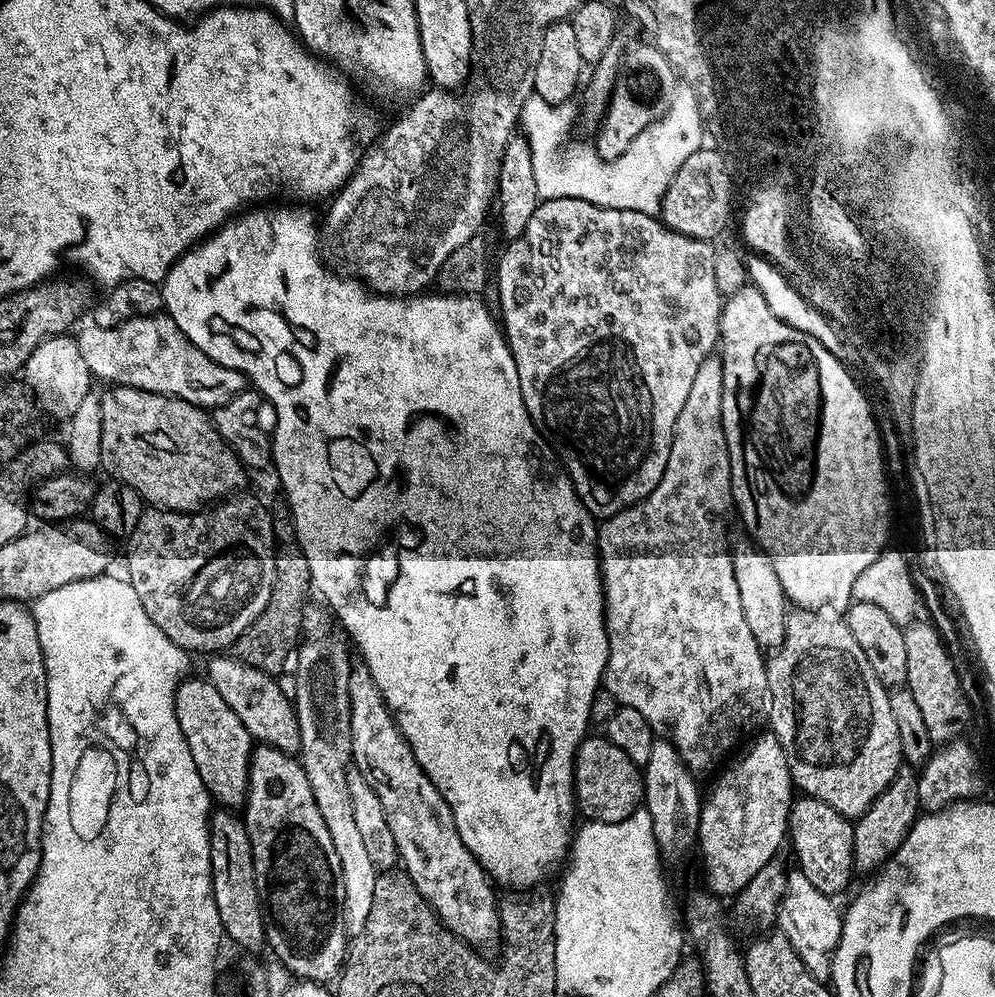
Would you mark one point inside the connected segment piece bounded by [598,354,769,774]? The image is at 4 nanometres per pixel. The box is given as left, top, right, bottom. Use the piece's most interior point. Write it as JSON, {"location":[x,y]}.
{"location":[679,651]}

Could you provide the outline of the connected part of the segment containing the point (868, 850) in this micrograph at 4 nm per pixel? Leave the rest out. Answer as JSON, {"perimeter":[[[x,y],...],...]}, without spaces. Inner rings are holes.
{"perimeter":[[[902,766],[896,777],[882,790],[882,794],[866,809],[854,824],[854,868],[857,873],[875,874],[891,860],[900,849],[908,832],[916,825],[921,815],[920,799],[918,798],[918,776],[913,769]]]}

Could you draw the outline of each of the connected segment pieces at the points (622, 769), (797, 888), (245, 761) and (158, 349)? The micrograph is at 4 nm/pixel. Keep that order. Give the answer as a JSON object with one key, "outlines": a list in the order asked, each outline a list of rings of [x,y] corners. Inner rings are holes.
{"outlines":[[[[589,734],[578,746],[576,764],[572,767],[572,787],[576,793],[576,807],[579,815],[584,816],[585,821],[597,820],[617,824],[630,818],[630,814],[634,814],[637,808],[641,807],[644,799],[644,778],[641,769],[629,756],[622,754],[622,750],[618,750],[618,746],[614,746],[614,742],[610,742],[604,734],[600,736]]],[[[798,870],[789,871],[787,877],[788,886],[778,905],[779,931],[783,932],[790,946],[794,946],[806,970],[810,970],[814,978],[827,981],[832,974],[832,955],[836,952],[844,925],[841,909],[836,909],[837,901],[833,897],[814,890],[814,886],[810,886],[810,878],[806,878]]],[[[207,679],[180,681],[176,690],[176,717],[178,726],[190,746],[194,766],[206,786],[209,797],[217,805],[228,810],[236,810],[248,798],[248,772],[252,769],[254,741],[251,734],[242,726],[242,718],[226,706],[222,694],[214,690]]],[[[166,314],[135,316],[106,328],[87,327],[79,329],[78,341],[82,358],[97,381],[109,380],[112,386],[173,396],[205,410],[227,406],[241,395],[244,384],[246,388],[243,372],[215,364],[185,338]]]]}

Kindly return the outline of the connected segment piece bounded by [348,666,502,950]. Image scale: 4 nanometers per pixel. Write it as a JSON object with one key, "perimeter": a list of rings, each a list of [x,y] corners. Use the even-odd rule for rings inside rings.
{"perimeter":[[[363,666],[353,667],[350,678],[350,726],[352,727],[352,764],[366,778],[366,782],[378,794],[378,802],[382,802],[382,810],[386,810],[386,822],[390,822],[390,834],[394,834],[394,842],[398,846],[398,854],[402,861],[403,871],[413,886],[428,900],[429,906],[436,911],[436,916],[460,940],[466,941],[477,950],[488,950],[502,940],[500,930],[500,910],[498,896],[492,893],[493,885],[484,867],[476,861],[474,854],[466,850],[458,830],[454,826],[452,807],[438,794],[434,782],[418,766],[406,738],[400,733],[400,727],[386,706],[378,686],[374,686],[374,678]]]}

